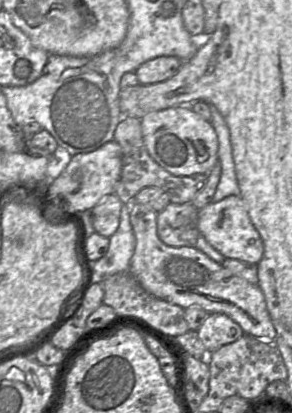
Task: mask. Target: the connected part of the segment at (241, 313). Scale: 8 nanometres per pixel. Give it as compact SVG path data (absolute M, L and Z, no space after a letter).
M132 203L129 205L130 224L135 235L135 251L130 261L128 273L151 295L165 300L183 309L199 306L208 313L222 313L232 318L243 329L245 335L259 340L276 340L276 329L267 310L265 296L258 284L247 280L225 269L195 247L170 247L165 245L157 234L157 214L150 207Z

